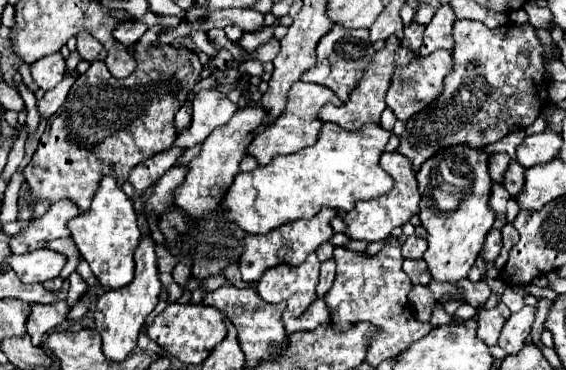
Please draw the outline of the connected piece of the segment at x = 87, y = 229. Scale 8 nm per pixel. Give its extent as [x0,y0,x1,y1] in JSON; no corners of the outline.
[67,176,141,288]

